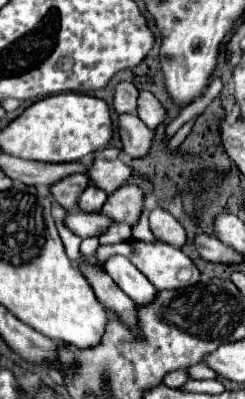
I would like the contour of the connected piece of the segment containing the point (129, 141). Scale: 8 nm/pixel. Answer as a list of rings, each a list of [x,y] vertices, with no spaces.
[[[136,114],[118,116],[118,134],[124,144],[124,152],[132,158],[144,156],[152,144],[152,130]]]

